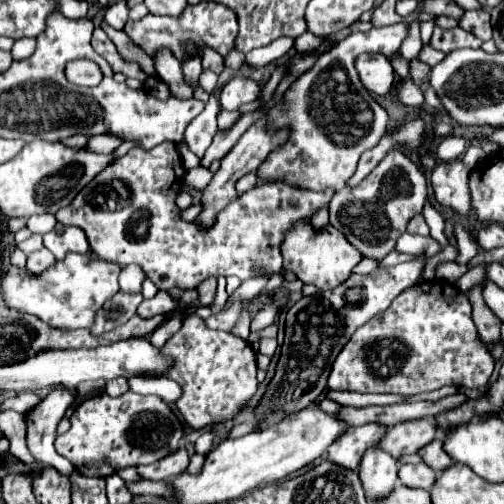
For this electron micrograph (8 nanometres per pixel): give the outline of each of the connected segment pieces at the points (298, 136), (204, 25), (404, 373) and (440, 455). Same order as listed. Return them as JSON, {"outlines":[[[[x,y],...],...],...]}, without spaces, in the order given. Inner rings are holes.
{"outlines":[[[[409,23],[373,27],[367,33],[349,33],[331,51],[323,53],[317,63],[291,85],[285,93],[285,101],[269,111],[271,131],[287,125],[291,127],[291,137],[263,161],[257,175],[313,191],[327,187],[343,189],[353,177],[361,153],[375,147],[383,137],[383,107],[359,83],[353,61],[359,53],[395,55],[407,35]]],[[[201,1],[199,5],[187,5],[185,11],[177,17],[159,17],[159,15],[149,13],[139,21],[129,19],[127,25],[123,27],[123,31],[149,57],[155,57],[161,49],[169,49],[173,53],[173,57],[177,57],[181,63],[195,57],[195,55],[203,55],[203,47],[211,47],[219,55],[225,55],[229,49],[235,47],[235,39],[239,35],[237,15],[229,7],[223,7],[223,5],[213,3],[213,1]],[[187,43],[193,43],[197,47],[195,53],[185,49]]],[[[441,279],[417,283],[403,291],[387,307],[387,311],[379,313],[375,319],[359,327],[343,347],[343,351],[337,355],[327,379],[327,387],[357,393],[395,393],[405,397],[435,391],[443,385],[463,385],[463,389],[485,387],[493,373],[495,361],[491,359],[491,351],[483,343],[479,343],[475,325],[471,323],[471,305],[467,303],[467,295],[461,291],[451,293],[451,287],[447,285],[451,283],[445,283]]],[[[437,435],[429,445],[425,445],[423,449],[419,449],[419,457],[423,459],[423,463],[427,463],[433,471],[443,471],[443,467],[451,465],[453,459],[449,459],[449,455],[443,451],[443,443],[441,443],[441,435]]]]}

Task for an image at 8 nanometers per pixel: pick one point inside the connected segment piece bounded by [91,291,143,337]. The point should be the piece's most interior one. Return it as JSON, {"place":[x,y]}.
{"place":[122,306]}

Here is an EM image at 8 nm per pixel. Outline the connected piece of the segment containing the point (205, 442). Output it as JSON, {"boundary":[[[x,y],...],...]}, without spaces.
{"boundary":[[[205,431],[199,439],[197,439],[197,453],[199,455],[207,455],[211,451],[211,443],[213,443],[215,433],[213,431]]]}

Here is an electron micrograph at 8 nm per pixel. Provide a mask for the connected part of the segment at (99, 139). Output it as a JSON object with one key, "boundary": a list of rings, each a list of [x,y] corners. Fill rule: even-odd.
{"boundary":[[[103,133],[103,135],[93,135],[87,143],[87,149],[99,151],[99,153],[113,153],[121,143],[123,143],[123,139],[111,135],[111,133]]]}

